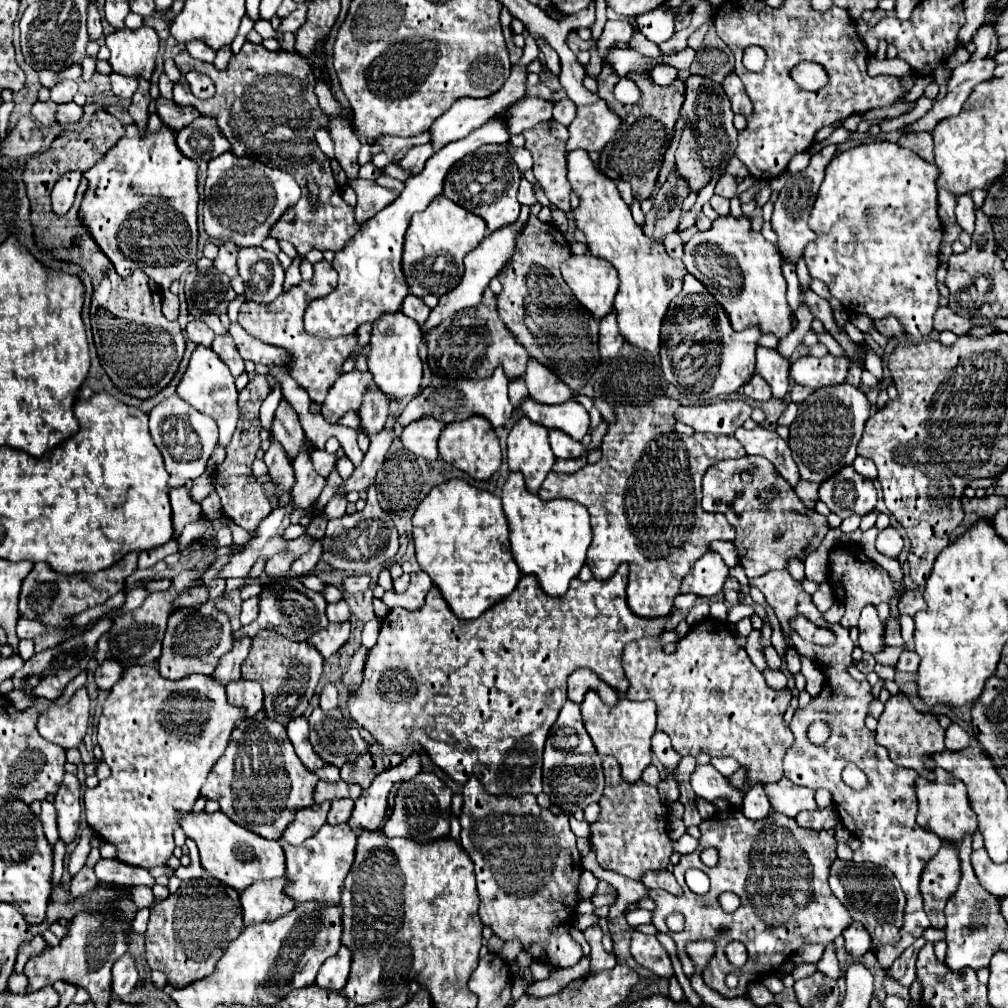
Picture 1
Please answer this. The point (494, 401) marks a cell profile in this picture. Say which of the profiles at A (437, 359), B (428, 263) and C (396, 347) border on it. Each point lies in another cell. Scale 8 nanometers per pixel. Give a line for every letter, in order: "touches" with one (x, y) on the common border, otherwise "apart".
A: touches (476, 379)
B: apart
C: touches (417, 394)

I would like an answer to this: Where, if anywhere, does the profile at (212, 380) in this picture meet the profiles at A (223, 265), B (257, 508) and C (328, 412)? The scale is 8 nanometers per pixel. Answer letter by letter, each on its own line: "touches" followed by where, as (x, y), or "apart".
A: apart
B: touches (238, 419)
C: apart

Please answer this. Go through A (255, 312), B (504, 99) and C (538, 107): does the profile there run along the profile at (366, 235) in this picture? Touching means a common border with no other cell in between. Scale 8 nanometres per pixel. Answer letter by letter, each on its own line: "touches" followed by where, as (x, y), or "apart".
A: touches (318, 299)
B: touches (469, 133)
C: touches (505, 124)

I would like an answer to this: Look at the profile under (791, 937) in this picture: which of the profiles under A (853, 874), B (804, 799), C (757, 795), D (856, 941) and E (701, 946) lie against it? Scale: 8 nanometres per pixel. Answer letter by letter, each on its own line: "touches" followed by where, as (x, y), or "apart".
A: touches (836, 895)
B: touches (783, 814)
C: touches (754, 819)
D: touches (847, 928)
E: touches (713, 954)

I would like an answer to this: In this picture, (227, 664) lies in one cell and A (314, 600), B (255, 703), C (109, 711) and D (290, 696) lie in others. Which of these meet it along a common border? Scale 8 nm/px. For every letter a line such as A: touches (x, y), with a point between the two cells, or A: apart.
A: touches (241, 638)
B: touches (232, 681)
C: touches (217, 682)
D: touches (245, 658)

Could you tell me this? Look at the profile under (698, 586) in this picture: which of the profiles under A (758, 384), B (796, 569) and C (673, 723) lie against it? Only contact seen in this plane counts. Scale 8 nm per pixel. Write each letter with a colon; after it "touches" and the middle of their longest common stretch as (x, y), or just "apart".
A: apart
B: apart
C: apart

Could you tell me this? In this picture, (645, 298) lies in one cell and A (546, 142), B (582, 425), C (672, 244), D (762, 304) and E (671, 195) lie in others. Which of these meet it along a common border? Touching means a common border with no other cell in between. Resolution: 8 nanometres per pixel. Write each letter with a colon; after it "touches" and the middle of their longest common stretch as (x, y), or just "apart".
A: touches (566, 174)
B: apart
C: touches (668, 253)
D: touches (684, 265)
E: touches (649, 237)

